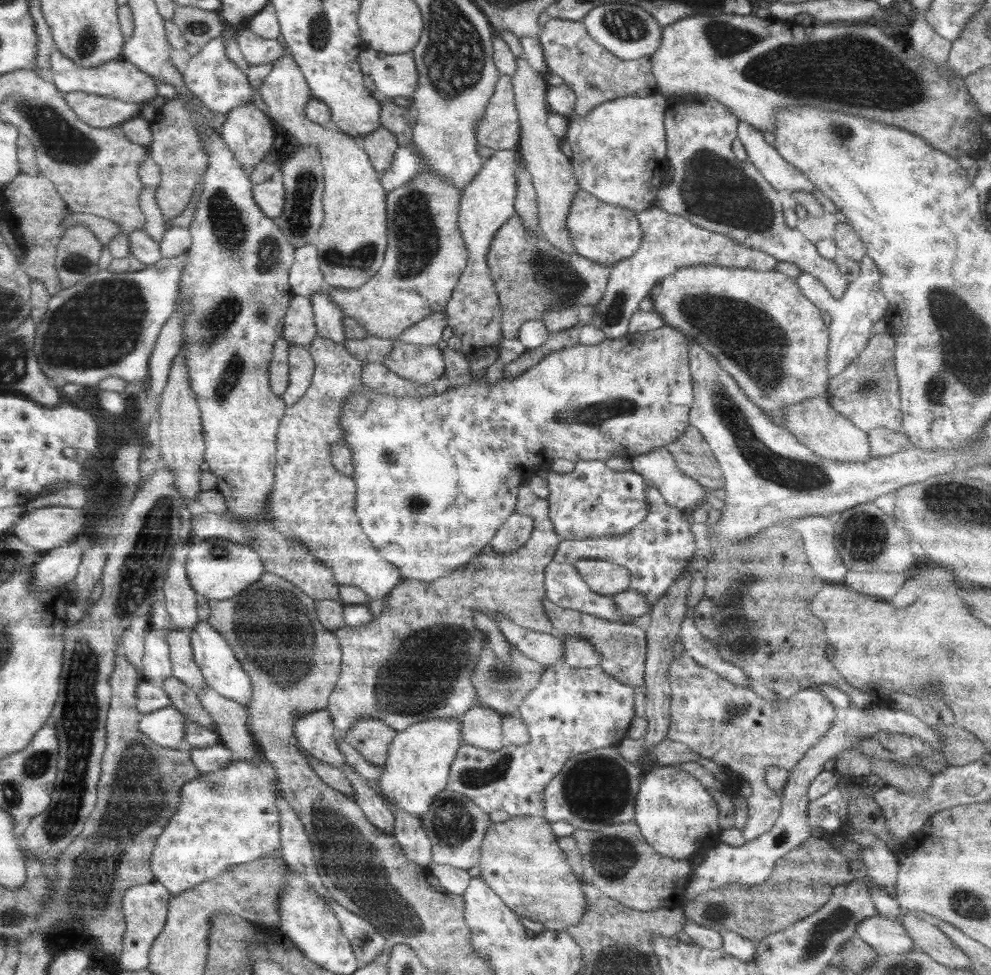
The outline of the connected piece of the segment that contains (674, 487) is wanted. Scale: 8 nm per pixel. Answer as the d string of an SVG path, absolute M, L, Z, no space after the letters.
M666 447L653 448L650 452L630 458L634 472L641 474L662 494L666 504L685 509L703 506L703 500L712 495L691 476L686 476L676 466L672 453Z

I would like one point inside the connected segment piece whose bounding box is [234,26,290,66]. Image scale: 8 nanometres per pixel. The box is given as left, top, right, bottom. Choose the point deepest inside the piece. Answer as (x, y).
(257, 50)

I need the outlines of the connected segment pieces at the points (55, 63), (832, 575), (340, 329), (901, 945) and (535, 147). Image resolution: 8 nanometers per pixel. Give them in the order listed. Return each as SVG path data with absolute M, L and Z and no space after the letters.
M54 49L49 60L50 72L47 78L54 83L54 87L62 94L84 92L136 104L152 101L157 96L154 80L141 72L134 64L124 60L122 55L116 60L110 60L108 64L100 64L100 66L90 68L74 64L72 60L68 60L64 54L61 54L56 49Z
M834 512L830 516L805 516L804 518L797 518L791 525L797 527L803 537L806 557L816 576L819 576L825 582L843 584L848 587L848 584L844 582L847 573L846 566L840 560L836 546L834 546L834 524L838 522L838 518L840 518L838 512Z
M328 287L312 293L309 299L312 303L317 335L343 345L346 340L343 320L345 314L332 300Z
M882 915L865 918L857 924L856 932L878 955L893 955L916 949L915 942L901 923Z
M524 57L515 60L518 68L516 74L511 77L511 82L521 130L518 153L523 165L530 172L537 194L538 229L552 246L562 252L574 254L575 248L567 229L566 219L572 199L579 190L578 181L574 177L570 159L560 149L563 140L556 137L546 123L550 114L547 99L549 86L540 74L536 74L536 70L532 70L530 64L526 64Z

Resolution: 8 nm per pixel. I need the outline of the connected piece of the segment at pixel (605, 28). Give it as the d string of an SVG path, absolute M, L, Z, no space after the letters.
M607 2L592 8L581 21L588 34L600 44L600 47L609 50L621 60L636 60L642 56L650 57L660 48L663 27L640 6L624 2Z

